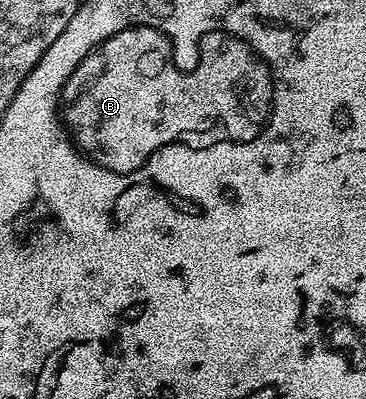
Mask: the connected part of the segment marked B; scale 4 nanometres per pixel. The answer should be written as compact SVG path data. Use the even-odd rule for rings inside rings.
M128 22L128 26L120 26L120 30L112 30L112 34L104 34L100 42L92 42L92 46L80 54L80 62L68 70L68 78L64 78L60 90L56 90L52 114L56 114L56 126L60 126L64 142L72 146L72 154L76 154L80 162L88 162L88 166L96 166L96 170L104 170L104 174L116 174L116 178L132 178L132 174L148 170L148 162L152 162L160 150L172 150L172 146L176 146L176 150L192 150L192 154L200 154L200 150L216 150L216 146L252 146L252 142L260 142L260 138L272 130L272 118L276 118L276 94L280 94L280 78L276 78L276 66L268 62L268 54L256 50L244 34L236 34L236 30L228 30L228 26L208 26L208 30L200 30L200 34L196 34L196 62L192 62L192 66L180 66L180 62L176 62L176 38L172 38L168 30L152 26L152 22Z

